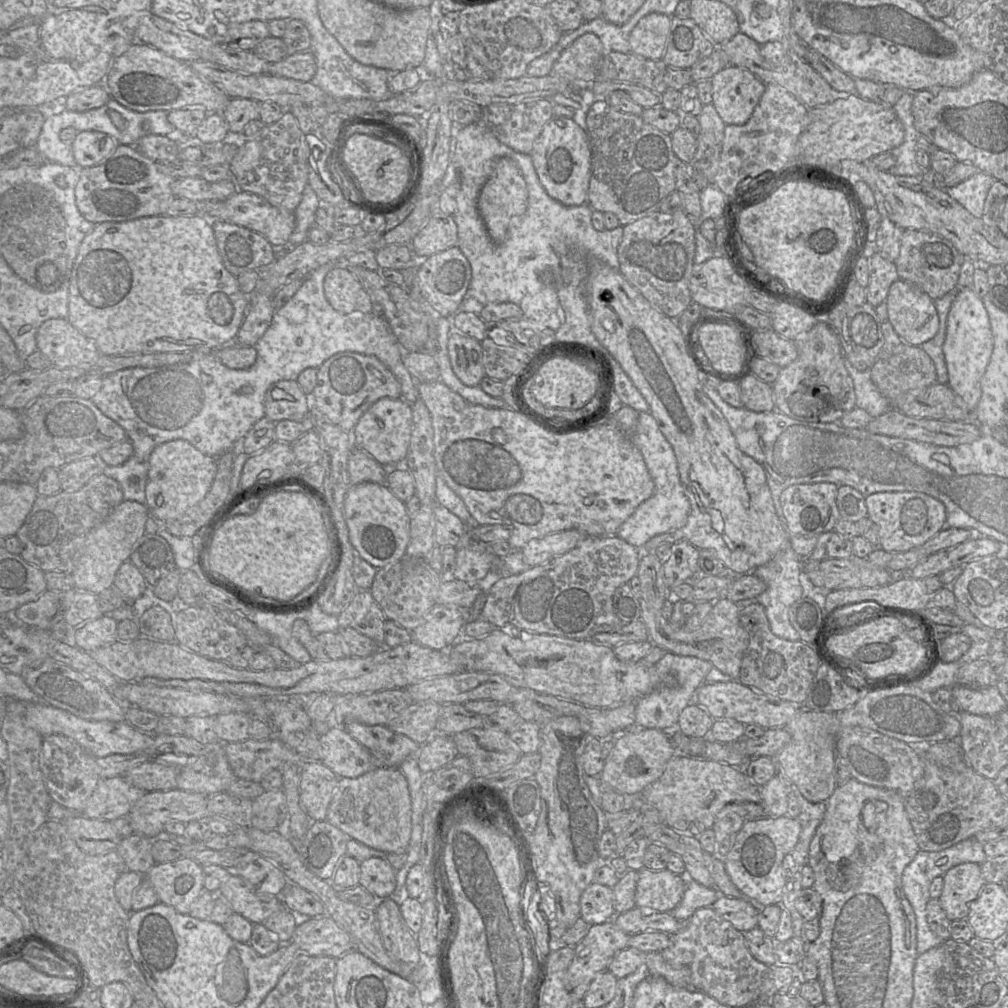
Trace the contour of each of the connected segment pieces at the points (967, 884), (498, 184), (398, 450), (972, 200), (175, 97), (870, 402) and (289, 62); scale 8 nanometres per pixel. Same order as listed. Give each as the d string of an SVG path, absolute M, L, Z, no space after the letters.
M963 863L952 867L944 876L940 906L950 921L966 919L969 905L975 900L985 881L981 875L981 865Z
M501 157L495 161L494 169L482 187L477 201L479 215L486 227L487 233L495 244L504 242L510 220L521 216L527 210L528 190L522 173L514 160Z
M384 397L377 400L361 416L355 426L353 430L355 446L365 451L382 466L405 461L408 455L412 429L412 404L408 404L403 398Z
M978 171L970 178L953 187L942 187L941 190L961 204L974 217L981 218L988 192L996 179Z
M136 41L113 62L104 85L111 98L137 112L171 111L190 106L202 106L207 113L222 113L231 99L215 85L198 76L189 63Z
M846 359L844 365L854 384L856 408L865 410L872 418L891 409L891 401L880 393L871 380L870 370L860 371Z
M310 51L288 55L283 60L270 63L268 74L301 82L311 82L317 71L316 59Z

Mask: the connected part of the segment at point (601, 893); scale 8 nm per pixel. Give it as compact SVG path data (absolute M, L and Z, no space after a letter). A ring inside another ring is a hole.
M593 882L580 897L580 918L590 926L608 922L616 915L613 902L613 888Z

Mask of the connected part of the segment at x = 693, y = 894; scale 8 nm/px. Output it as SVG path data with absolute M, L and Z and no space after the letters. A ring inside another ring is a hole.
M688 880L686 889L679 905L671 912L674 918L682 923L699 908L712 907L720 893L715 887L705 887L694 880Z

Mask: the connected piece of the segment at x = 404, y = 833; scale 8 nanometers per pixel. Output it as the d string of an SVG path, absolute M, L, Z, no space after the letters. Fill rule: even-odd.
M377 767L357 778L339 778L326 820L376 850L407 852L412 834L412 802L406 777L399 767Z

